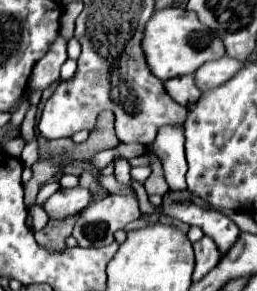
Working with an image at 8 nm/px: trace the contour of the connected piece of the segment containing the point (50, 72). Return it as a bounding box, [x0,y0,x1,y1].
[28,35,68,89]

